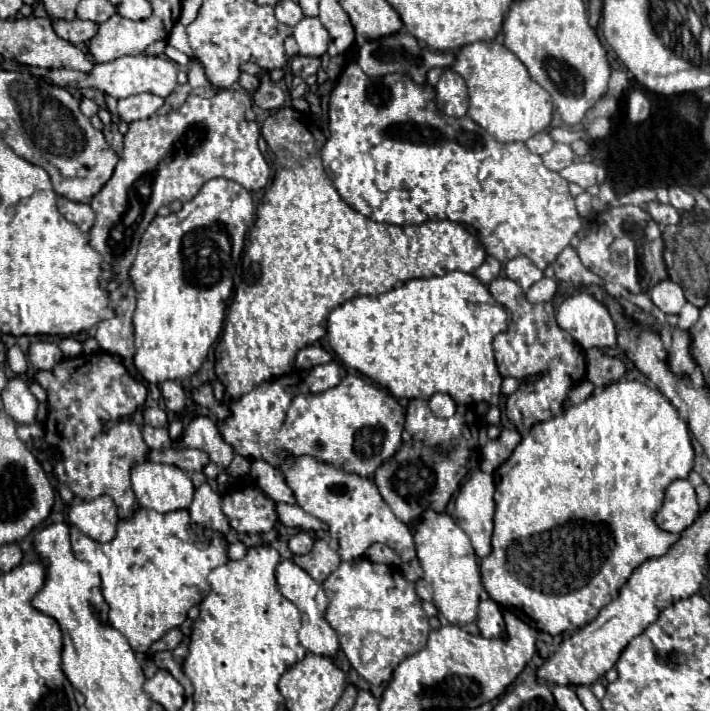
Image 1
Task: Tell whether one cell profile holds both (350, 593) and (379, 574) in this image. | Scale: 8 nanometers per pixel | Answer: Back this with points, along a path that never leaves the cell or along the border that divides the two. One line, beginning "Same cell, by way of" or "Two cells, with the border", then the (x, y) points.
Same cell, by way of (353, 584), (362, 577)

